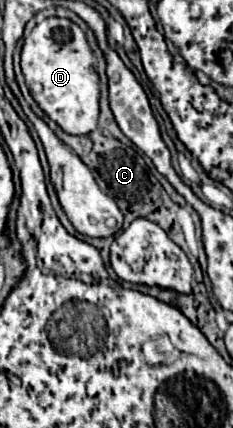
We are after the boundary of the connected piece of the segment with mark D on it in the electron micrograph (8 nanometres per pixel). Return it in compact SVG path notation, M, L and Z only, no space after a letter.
M48 17L42 23L38 23L22 45L22 73L26 77L26 85L34 101L54 123L62 127L64 133L88 135L98 127L98 73L92 67L92 51L88 47L88 41L76 23L58 17Z

